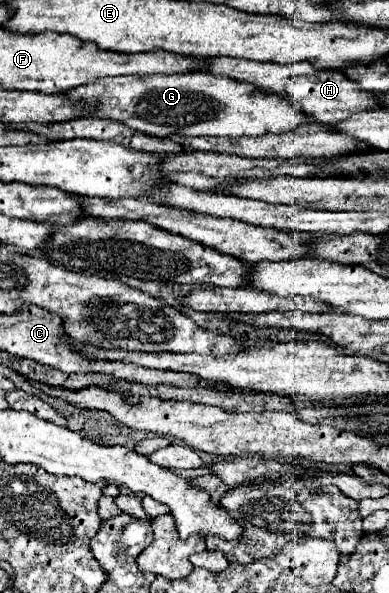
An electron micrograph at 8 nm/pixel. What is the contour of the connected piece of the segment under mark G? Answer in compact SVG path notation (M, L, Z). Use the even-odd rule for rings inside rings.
M205 72L175 74L175 76L117 76L105 78L95 86L79 86L79 90L67 92L71 98L99 98L103 110L99 118L111 118L123 122L129 128L143 130L149 136L261 136L283 134L303 124L303 110L293 106L287 98L259 90L249 82L239 82L227 76L215 76Z

